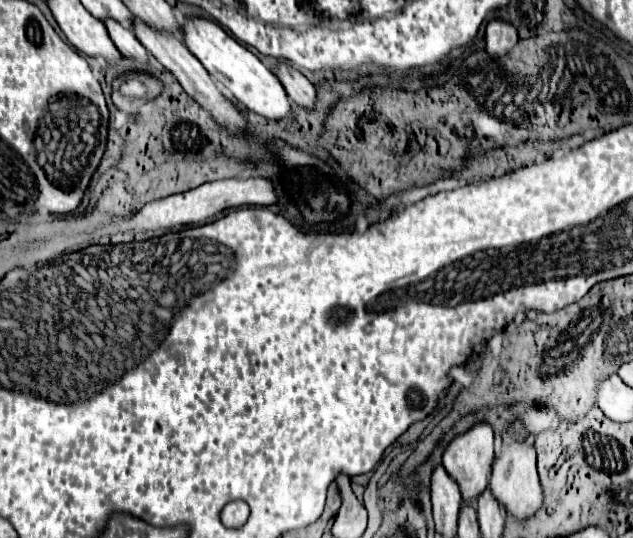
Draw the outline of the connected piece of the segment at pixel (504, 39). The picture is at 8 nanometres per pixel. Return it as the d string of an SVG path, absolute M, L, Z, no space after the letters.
M492 20L486 26L486 52L492 58L506 56L514 48L514 44L518 44L518 34L510 24L502 20Z

